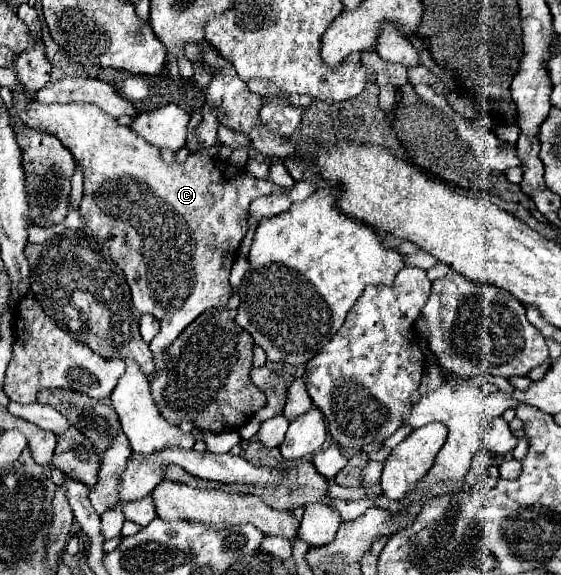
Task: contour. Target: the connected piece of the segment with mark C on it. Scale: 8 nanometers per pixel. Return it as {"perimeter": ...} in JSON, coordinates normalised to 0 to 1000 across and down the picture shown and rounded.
{"perimeter":[[[53,179],[53,190],[50,197],[46,193],[36,193],[36,203],[46,210],[46,217],[61,221],[61,224],[82,224],[86,231],[100,235],[132,270],[135,283],[143,287],[146,301],[150,301],[150,343],[146,343],[146,353],[143,353],[143,370],[150,377],[150,402],[164,412],[171,412],[175,419],[182,419],[193,433],[196,433],[196,443],[203,450],[203,457],[221,471],[225,478],[225,489],[232,496],[232,506],[235,506],[235,527],[239,534],[250,541],[250,544],[267,544],[275,548],[282,558],[285,558],[285,579],[271,590],[267,597],[267,607],[275,614],[275,628],[278,628],[278,645],[267,652],[267,659],[285,645],[292,642],[292,628],[296,628],[296,603],[364,541],[378,537],[378,534],[399,534],[410,520],[410,513],[417,510],[417,503],[410,499],[406,492],[406,482],[410,482],[410,468],[417,461],[417,440],[424,437],[424,426],[431,419],[431,412],[439,409],[442,395],[439,395],[439,370],[442,370],[442,357],[463,343],[463,339],[481,339],[481,336],[492,336],[492,329],[503,336],[499,325],[492,325],[485,315],[471,315],[471,311],[456,311],[439,290],[424,294],[417,287],[410,287],[406,280],[396,280],[389,273],[371,273],[371,270],[353,270],[353,266],[339,266],[335,280],[332,283],[310,283],[307,290],[296,290],[296,283],[285,277],[285,259],[260,249],[253,238],[246,238],[232,221],[217,221],[207,214],[207,207],[193,203],[189,197],[182,197],[182,190],[175,190],[171,183],[160,183],[160,179],[118,179],[118,183],[68,183],[68,179]]]}

